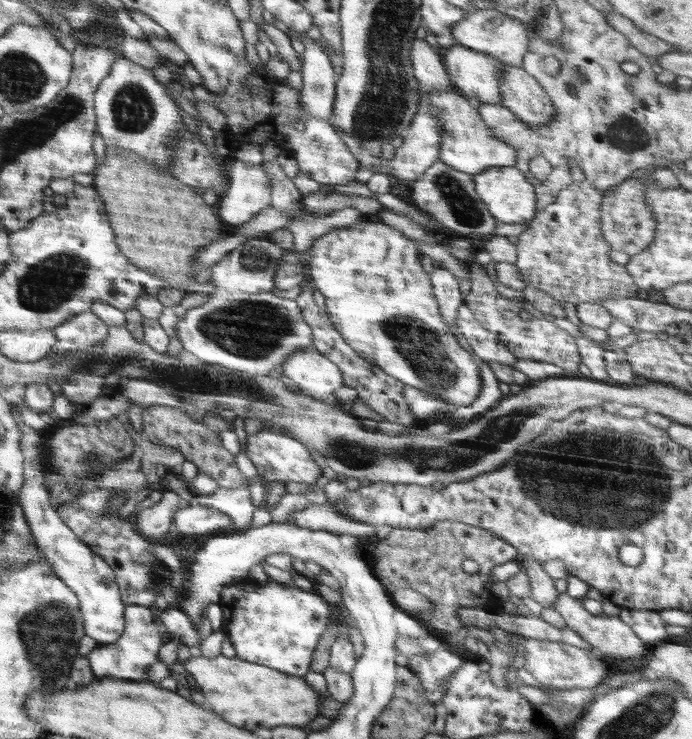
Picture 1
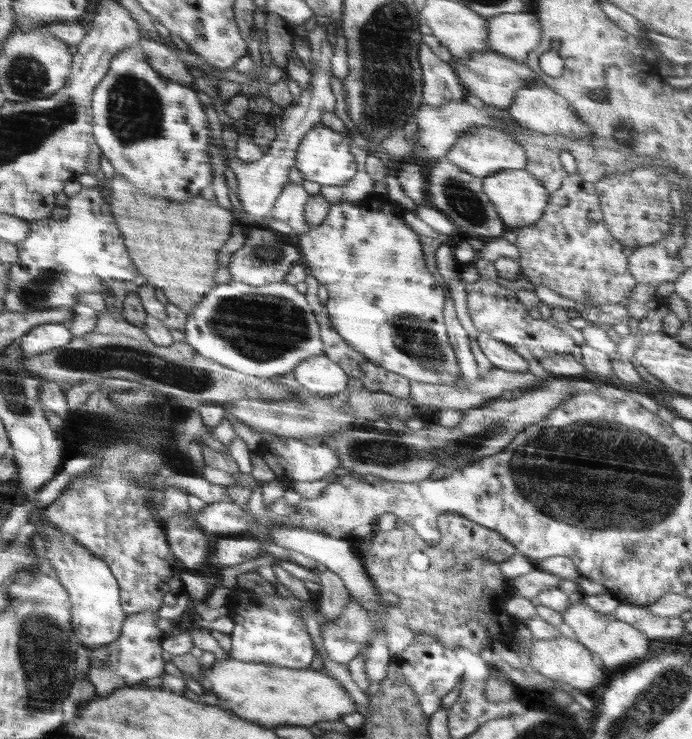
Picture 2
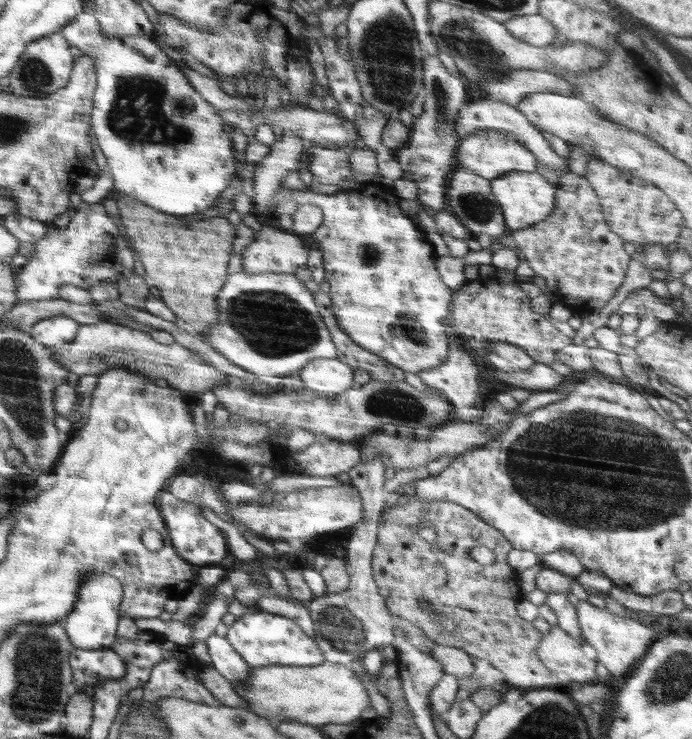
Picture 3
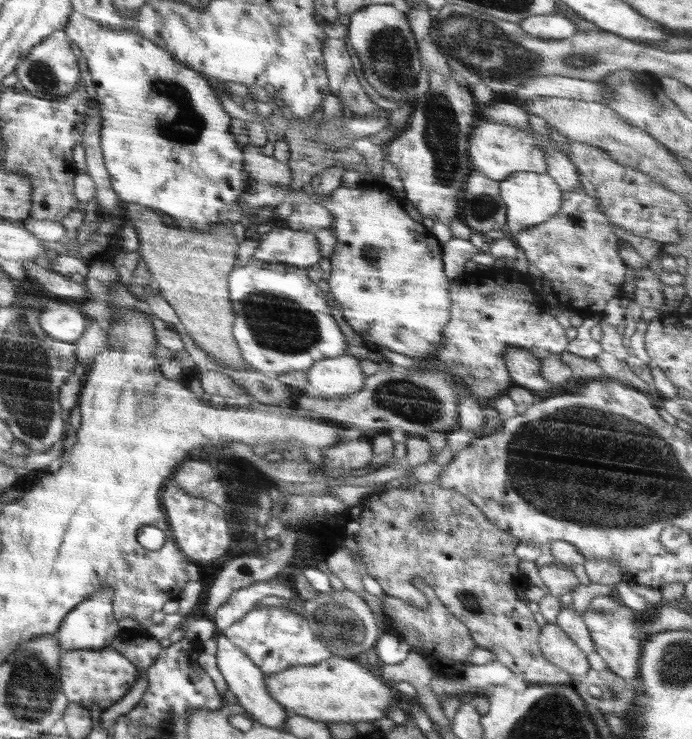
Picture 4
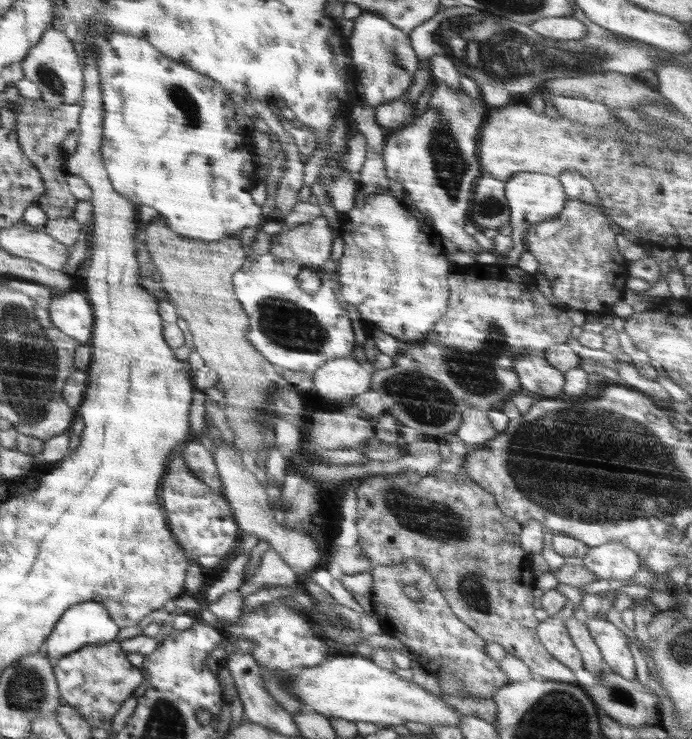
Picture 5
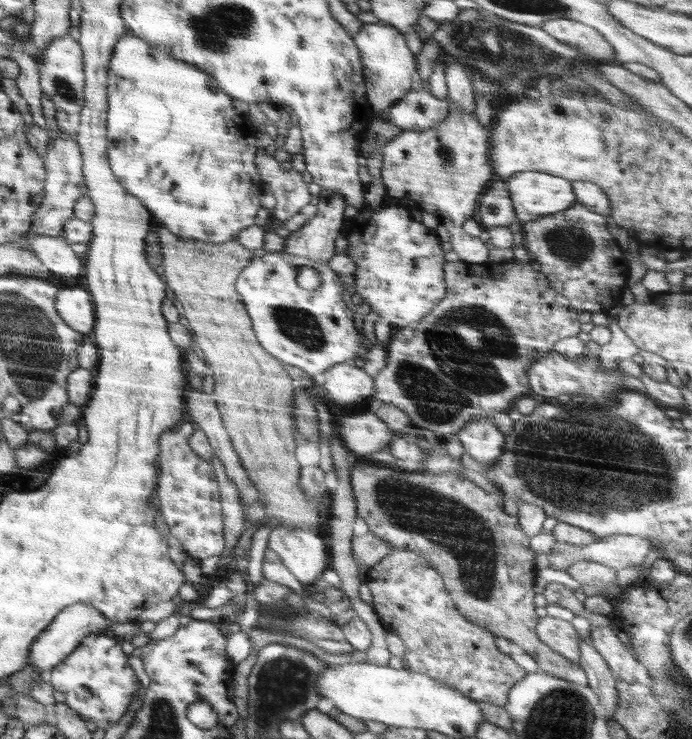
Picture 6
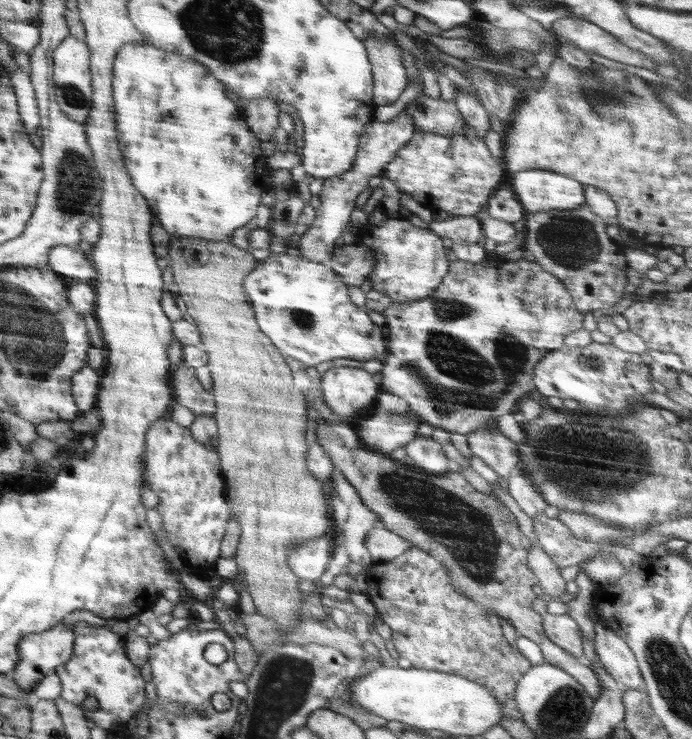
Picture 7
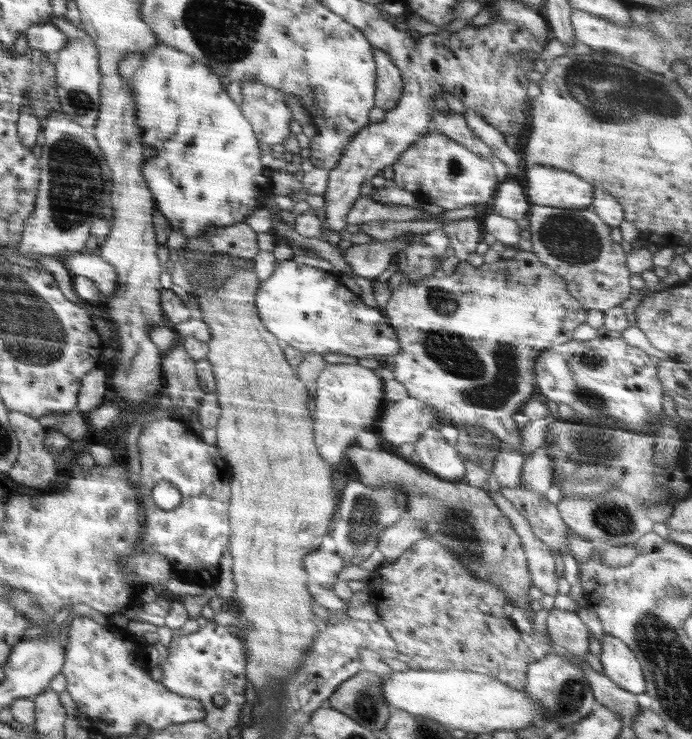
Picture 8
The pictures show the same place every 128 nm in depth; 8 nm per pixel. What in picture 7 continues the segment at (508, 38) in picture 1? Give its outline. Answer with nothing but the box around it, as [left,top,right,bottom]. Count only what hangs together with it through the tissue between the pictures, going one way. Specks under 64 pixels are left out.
[550,18,657,71]

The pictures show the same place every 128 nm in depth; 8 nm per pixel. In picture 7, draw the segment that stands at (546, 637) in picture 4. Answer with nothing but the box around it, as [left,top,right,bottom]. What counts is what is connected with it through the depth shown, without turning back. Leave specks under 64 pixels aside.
[542,613,585,661]

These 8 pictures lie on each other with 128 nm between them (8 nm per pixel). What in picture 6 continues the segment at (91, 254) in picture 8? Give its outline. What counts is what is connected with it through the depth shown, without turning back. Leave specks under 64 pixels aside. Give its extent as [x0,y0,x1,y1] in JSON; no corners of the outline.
[22,232,84,276]

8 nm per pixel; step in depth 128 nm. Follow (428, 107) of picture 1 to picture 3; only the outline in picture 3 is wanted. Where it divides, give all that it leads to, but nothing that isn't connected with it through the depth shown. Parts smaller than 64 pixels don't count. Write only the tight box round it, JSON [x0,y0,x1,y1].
[456,129,538,180]

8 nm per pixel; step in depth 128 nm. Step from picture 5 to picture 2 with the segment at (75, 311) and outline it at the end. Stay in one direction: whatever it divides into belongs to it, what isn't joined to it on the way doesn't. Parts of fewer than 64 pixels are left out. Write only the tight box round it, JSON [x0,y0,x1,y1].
[19,322,73,356]

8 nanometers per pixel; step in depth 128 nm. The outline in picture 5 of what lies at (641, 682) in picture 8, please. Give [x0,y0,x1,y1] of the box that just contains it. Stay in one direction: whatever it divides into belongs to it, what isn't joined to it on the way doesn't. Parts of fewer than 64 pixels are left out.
[585,615,636,679]

